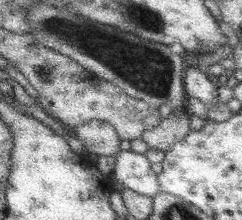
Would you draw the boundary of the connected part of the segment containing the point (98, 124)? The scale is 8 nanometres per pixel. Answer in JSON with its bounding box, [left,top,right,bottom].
[70,121,121,156]

